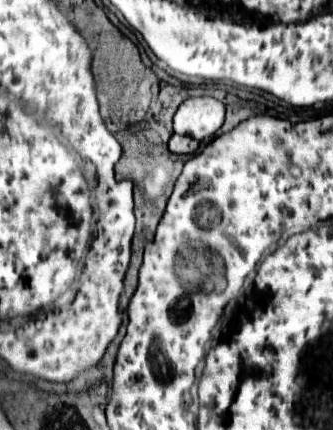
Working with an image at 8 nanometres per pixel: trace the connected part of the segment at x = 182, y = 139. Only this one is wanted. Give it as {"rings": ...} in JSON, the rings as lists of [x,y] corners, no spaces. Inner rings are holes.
{"rings":[[[173,135],[169,141],[169,151],[177,153],[177,155],[189,155],[195,153],[199,147],[199,141],[187,135]]]}

